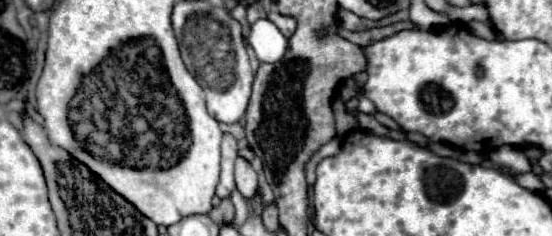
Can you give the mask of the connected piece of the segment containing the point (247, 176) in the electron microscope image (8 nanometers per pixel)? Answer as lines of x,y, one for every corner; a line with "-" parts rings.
237,157
235,161
235,183
239,193
245,199
253,199
257,193
257,173
253,171
253,167
249,165
249,161

